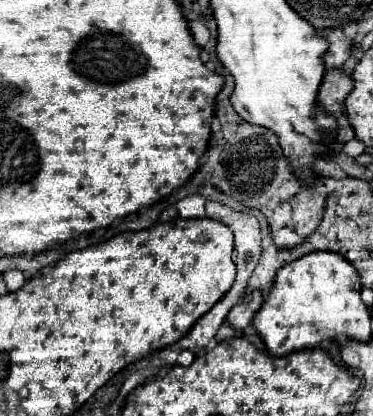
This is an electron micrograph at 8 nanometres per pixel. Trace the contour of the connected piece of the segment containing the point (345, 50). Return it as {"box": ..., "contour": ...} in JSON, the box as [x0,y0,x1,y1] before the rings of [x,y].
{"box":[321,30,351,68],"contour":[[[325,30],[321,32],[323,38],[329,42],[329,48],[327,52],[323,54],[323,62],[325,62],[325,68],[341,68],[341,64],[349,58],[349,52],[351,52],[351,42],[345,38],[343,30]]]}

